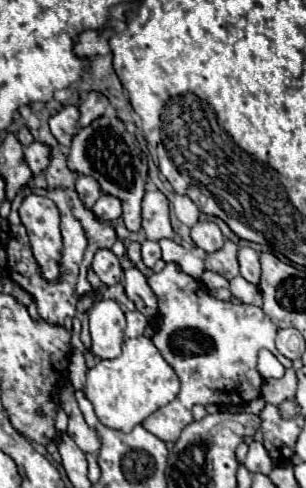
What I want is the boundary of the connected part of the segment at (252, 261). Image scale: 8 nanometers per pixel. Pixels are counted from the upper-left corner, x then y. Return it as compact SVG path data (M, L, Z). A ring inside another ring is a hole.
M243 247L239 249L239 267L241 267L241 275L253 283L253 285L259 285L259 275L261 275L261 265L259 265L259 253L249 249L249 247Z

